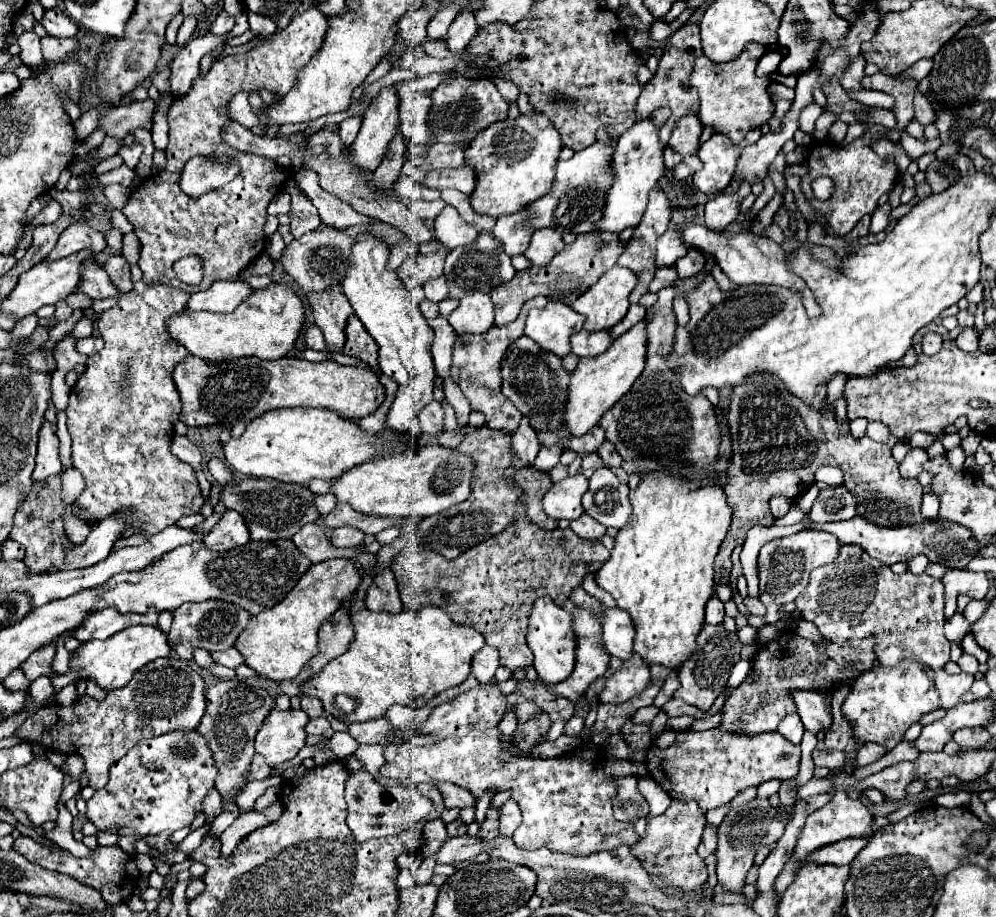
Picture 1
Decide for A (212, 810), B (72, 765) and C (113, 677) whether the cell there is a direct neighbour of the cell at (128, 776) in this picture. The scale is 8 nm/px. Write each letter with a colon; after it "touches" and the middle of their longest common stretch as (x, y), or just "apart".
A: touches (204, 797)
B: apart
C: apart

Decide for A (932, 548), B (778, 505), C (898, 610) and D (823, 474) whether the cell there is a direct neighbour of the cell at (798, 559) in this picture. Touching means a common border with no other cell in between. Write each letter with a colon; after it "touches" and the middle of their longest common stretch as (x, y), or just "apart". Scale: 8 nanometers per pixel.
A: touches (827, 532)
B: apart
C: touches (816, 568)
D: apart

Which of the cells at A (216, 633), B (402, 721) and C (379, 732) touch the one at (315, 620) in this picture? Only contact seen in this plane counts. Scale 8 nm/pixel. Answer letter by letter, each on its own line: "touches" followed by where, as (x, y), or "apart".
A: touches (241, 631)
B: apart
C: apart

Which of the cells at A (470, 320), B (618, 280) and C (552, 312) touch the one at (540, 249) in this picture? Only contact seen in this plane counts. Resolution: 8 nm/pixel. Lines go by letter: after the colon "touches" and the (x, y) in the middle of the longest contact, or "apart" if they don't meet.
A: apart
B: apart
C: apart

